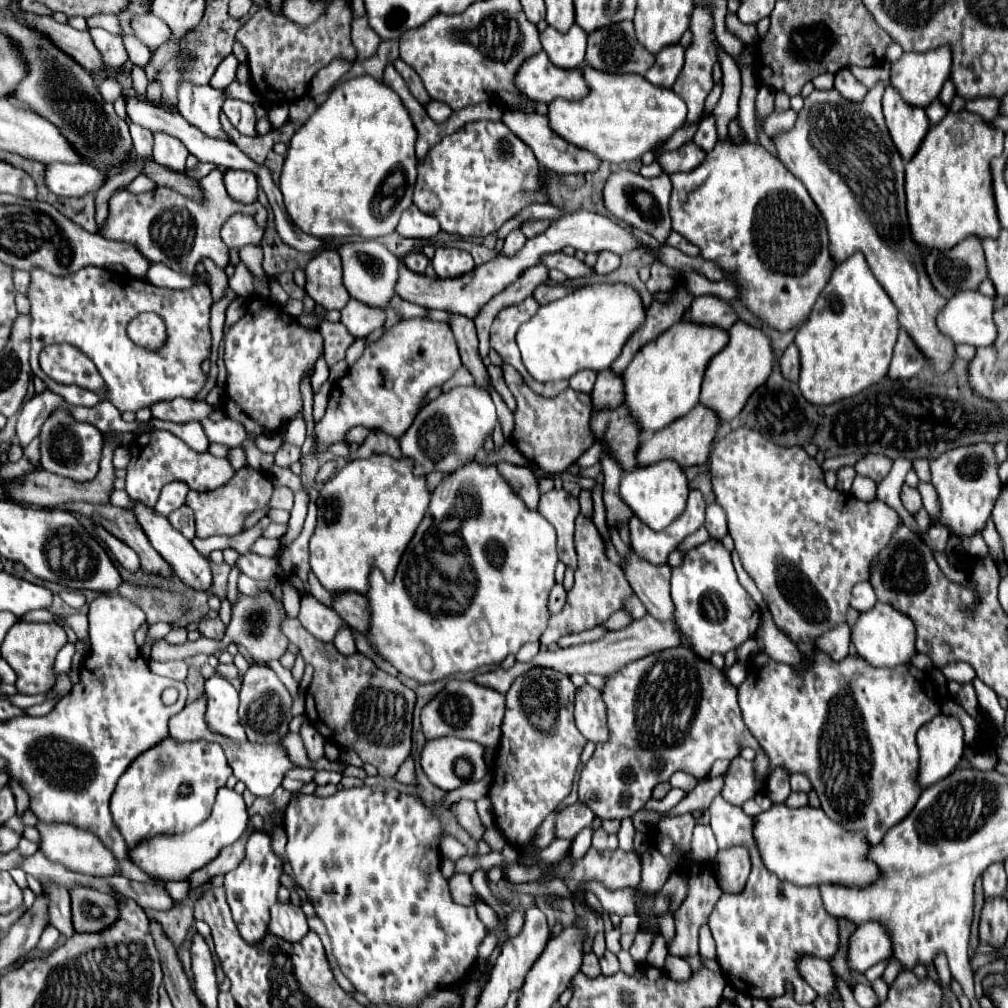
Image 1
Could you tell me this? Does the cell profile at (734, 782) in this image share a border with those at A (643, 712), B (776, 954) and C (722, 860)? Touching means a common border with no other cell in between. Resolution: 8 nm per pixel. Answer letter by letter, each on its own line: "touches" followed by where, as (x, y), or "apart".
A: touches (754, 772)
B: touches (729, 801)
C: apart

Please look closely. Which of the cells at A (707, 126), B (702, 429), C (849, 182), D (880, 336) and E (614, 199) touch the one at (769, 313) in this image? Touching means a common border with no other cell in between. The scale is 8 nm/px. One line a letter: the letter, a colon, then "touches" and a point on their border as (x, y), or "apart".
A: touches (713, 147)
B: apart
C: touches (813, 202)
D: touches (817, 297)
E: touches (669, 201)

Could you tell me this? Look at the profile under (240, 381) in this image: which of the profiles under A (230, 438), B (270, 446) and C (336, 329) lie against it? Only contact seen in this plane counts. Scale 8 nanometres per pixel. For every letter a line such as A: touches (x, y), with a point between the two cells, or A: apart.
A: touches (241, 424)
B: touches (267, 432)
C: touches (322, 340)

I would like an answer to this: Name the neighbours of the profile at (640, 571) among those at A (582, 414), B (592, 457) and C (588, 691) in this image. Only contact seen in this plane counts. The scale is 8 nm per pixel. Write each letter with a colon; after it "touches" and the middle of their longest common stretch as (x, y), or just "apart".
A: apart
B: apart
C: apart

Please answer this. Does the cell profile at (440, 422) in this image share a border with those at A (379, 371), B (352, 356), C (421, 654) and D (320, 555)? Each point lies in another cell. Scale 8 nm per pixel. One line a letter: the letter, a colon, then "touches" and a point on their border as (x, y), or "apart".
A: touches (410, 424)
B: apart
C: touches (461, 466)
D: touches (413, 466)

